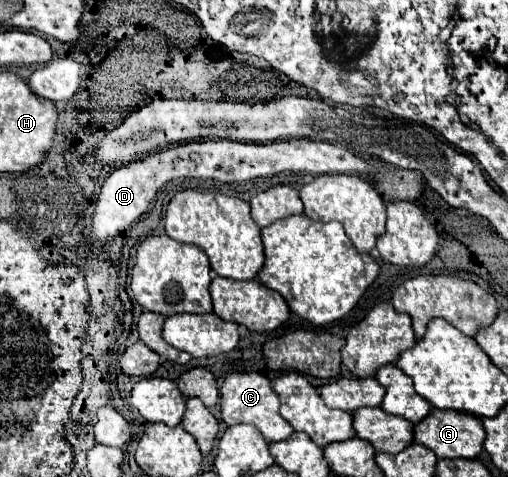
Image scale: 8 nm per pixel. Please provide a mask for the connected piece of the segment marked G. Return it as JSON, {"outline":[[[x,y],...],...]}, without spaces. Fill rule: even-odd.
{"outline":[[[434,408],[414,426],[414,442],[430,448],[438,458],[476,458],[484,446],[484,428],[478,416]]]}

